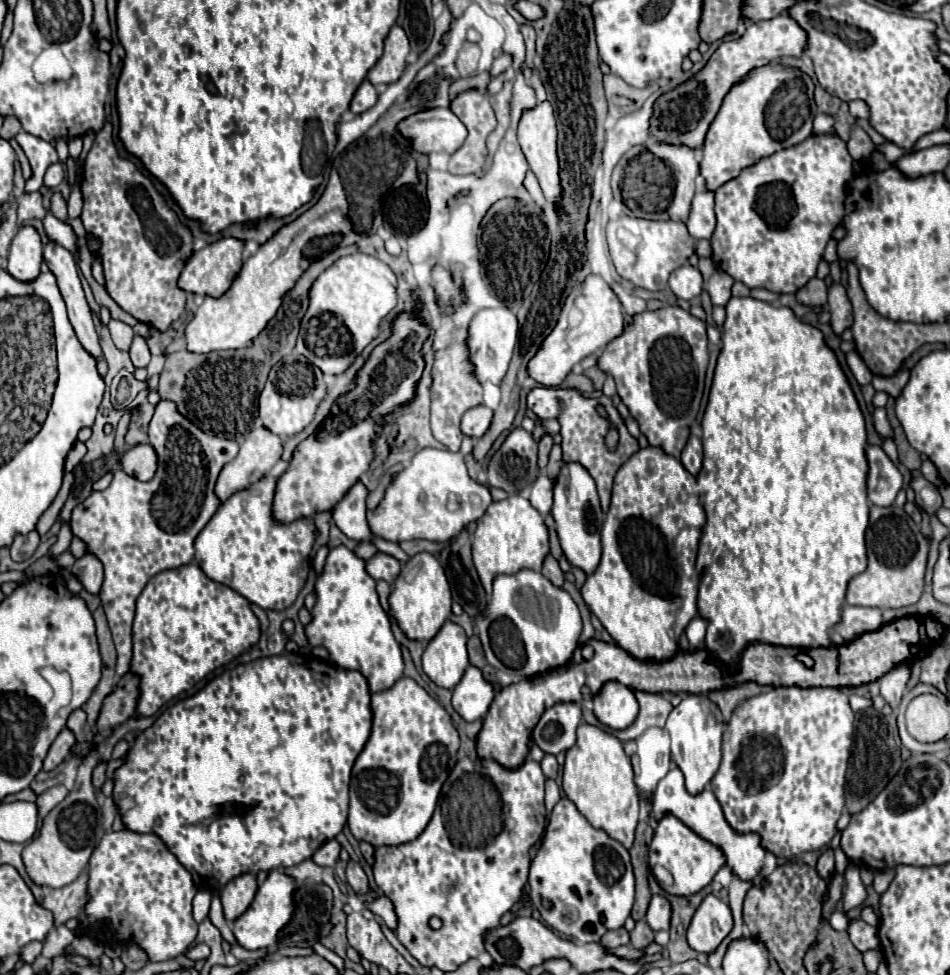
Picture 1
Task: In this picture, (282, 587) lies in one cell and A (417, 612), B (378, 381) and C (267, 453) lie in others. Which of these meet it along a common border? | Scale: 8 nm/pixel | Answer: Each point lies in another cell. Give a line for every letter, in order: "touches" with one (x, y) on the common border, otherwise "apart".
A: apart
B: touches (272, 509)
C: touches (243, 489)

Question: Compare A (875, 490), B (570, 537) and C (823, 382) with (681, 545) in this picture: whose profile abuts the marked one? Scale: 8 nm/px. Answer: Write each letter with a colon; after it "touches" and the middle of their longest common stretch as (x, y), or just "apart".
A: apart
B: touches (600, 545)
C: touches (698, 545)

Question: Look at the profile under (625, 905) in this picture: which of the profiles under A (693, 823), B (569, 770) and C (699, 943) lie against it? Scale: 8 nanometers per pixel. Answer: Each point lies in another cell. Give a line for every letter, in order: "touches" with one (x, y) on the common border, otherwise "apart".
A: apart
B: touches (593, 825)
C: apart

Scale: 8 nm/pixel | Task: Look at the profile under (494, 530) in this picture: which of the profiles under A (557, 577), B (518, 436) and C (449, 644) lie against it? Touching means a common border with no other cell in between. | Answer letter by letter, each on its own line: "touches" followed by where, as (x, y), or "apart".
A: touches (543, 561)
B: touches (516, 493)
C: apart

